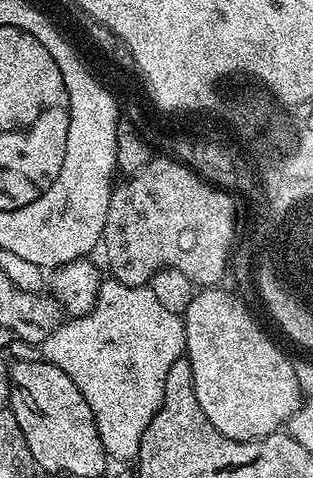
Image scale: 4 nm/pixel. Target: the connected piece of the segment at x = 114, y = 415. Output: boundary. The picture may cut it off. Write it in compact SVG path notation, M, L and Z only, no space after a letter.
M108 277L100 284L94 309L85 315L61 322L50 333L50 337L39 344L38 351L44 362L58 365L58 369L62 369L62 373L66 373L66 377L78 385L78 393L86 397L86 405L90 405L90 413L94 413L98 437L102 437L104 452L108 454L109 460L135 460L140 454L142 433L146 433L150 421L154 421L154 413L158 413L162 405L166 373L170 373L170 365L174 365L174 361L185 354L184 321L181 316L170 313L170 309L165 309L158 302L151 286L131 287Z

